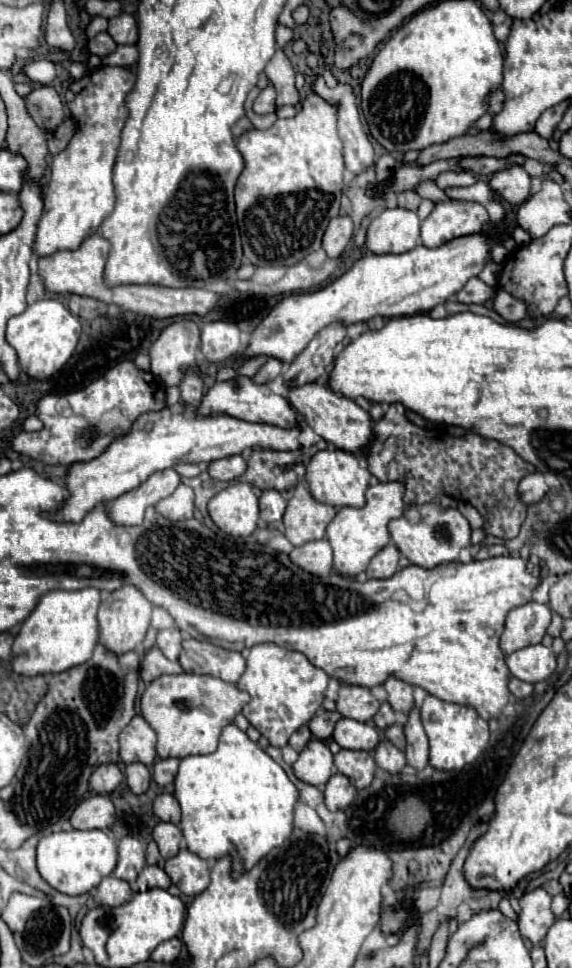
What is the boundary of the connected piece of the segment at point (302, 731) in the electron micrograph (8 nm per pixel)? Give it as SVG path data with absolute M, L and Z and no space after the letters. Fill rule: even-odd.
M302 725L302 727L300 727L300 729L290 737L290 741L288 741L288 743L290 743L290 747L292 747L292 749L300 751L300 749L310 741L310 737L312 737L312 735L310 735L310 729L308 729L306 725Z

